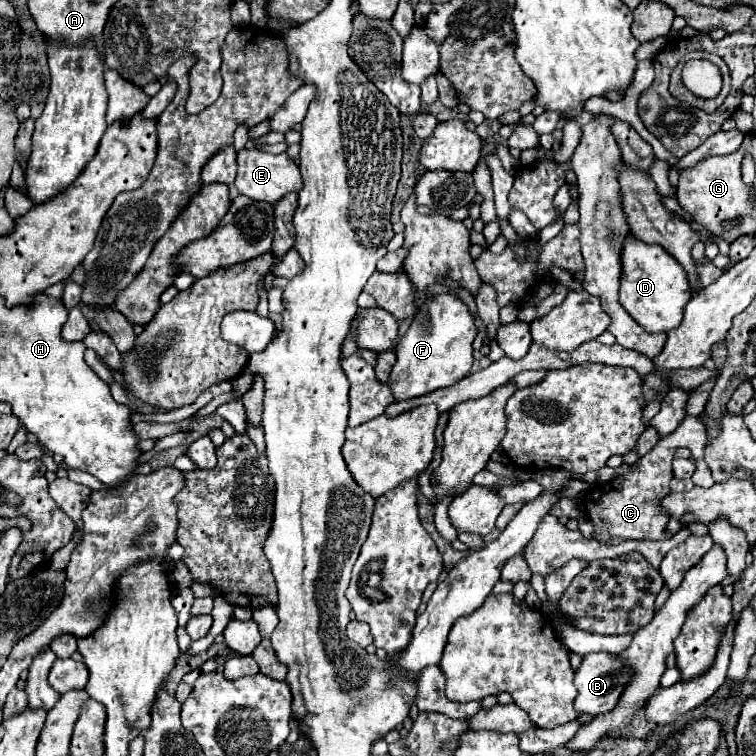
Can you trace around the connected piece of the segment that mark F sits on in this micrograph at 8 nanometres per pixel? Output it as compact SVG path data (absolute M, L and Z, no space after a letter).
M441 293L439 297L433 297L427 305L423 305L423 309L417 309L407 335L395 349L397 361L389 375L393 397L397 401L407 401L461 381L473 365L475 335L477 327L467 305L451 293Z

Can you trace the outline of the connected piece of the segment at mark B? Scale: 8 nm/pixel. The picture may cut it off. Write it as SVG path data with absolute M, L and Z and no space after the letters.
M591 653L575 673L575 711L579 715L599 715L611 711L623 689L623 673L611 661L611 653Z

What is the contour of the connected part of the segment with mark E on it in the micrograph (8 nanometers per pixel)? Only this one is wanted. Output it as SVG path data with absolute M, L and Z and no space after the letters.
M241 149L237 153L237 179L235 179L235 187L237 187L237 191L241 195L251 197L253 201L263 201L263 203L275 205L285 195L299 193L303 183L301 183L299 167L285 153L271 155L271 153L261 153L257 149Z

